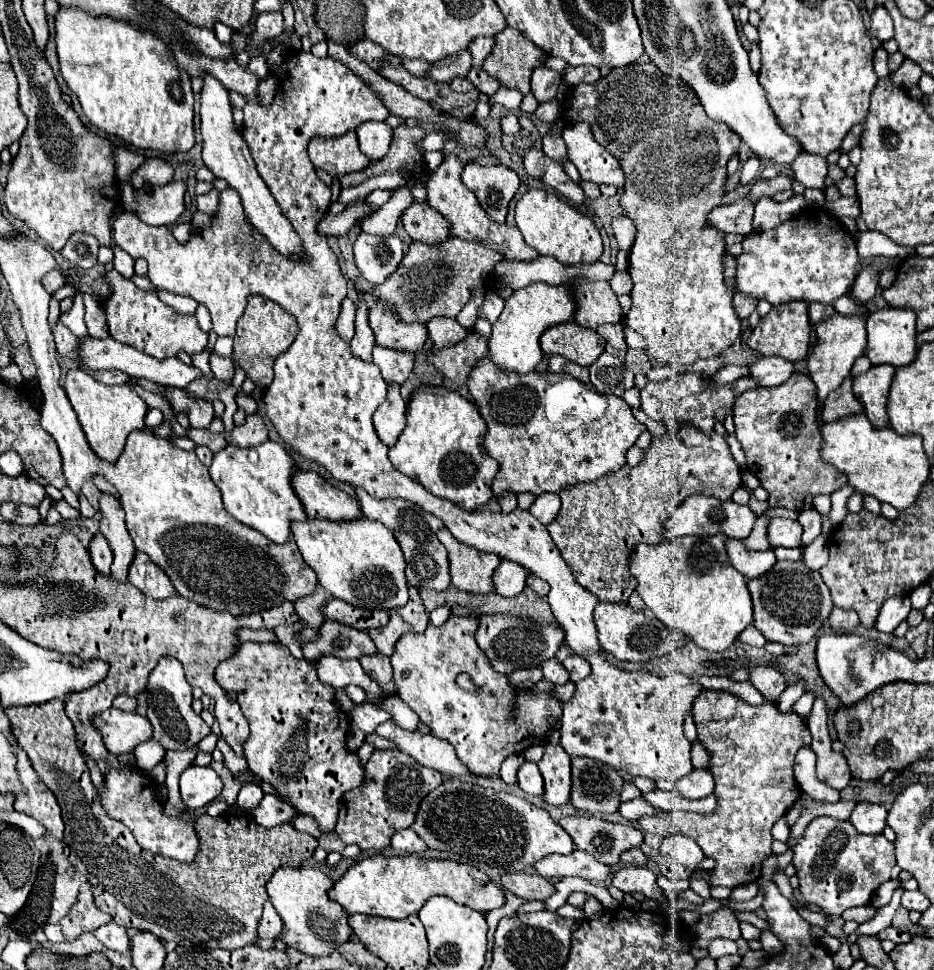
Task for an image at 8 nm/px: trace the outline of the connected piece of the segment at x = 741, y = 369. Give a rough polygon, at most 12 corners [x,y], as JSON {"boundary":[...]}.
{"boundary":[[725,364],[713,380],[733,384],[749,376],[749,366]]}

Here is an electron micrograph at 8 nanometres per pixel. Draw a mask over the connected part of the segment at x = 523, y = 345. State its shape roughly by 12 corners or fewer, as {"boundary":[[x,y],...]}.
{"boundary":[[571,286],[515,290],[493,324],[489,356],[533,372],[539,336],[575,316]]}

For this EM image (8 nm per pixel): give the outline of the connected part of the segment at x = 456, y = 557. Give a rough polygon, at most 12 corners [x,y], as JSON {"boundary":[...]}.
{"boundary":[[447,528],[437,536],[449,552],[451,584],[493,592],[501,558],[461,544]]}

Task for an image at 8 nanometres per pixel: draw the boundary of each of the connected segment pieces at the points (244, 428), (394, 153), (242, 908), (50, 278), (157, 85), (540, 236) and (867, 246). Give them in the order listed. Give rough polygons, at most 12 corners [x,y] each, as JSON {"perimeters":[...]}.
{"perimeters":[[[259,414],[247,418],[225,434],[227,442],[239,446],[257,446],[267,442],[263,418]],[[415,126],[395,128],[385,158],[363,172],[347,174],[341,186],[357,186],[387,170],[415,178],[423,164],[417,142],[425,132]],[[63,700],[7,708],[97,908],[179,946],[257,940],[317,840],[195,820],[193,864],[107,816]],[[51,270],[43,276],[41,284],[49,294],[65,284],[61,272]],[[79,8],[61,74],[93,126],[193,148],[191,78],[169,46]],[[553,192],[515,206],[527,246],[561,264],[603,254],[595,222]],[[857,232],[857,250],[863,260],[877,256],[899,258],[915,248],[897,246],[877,232]]]}

